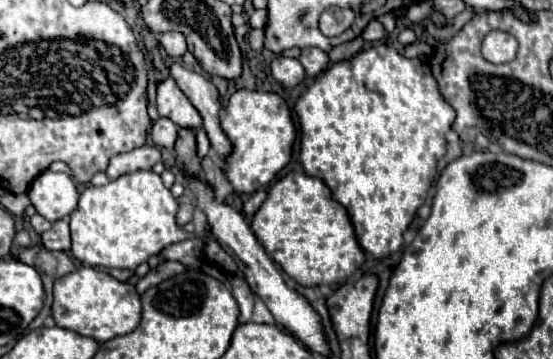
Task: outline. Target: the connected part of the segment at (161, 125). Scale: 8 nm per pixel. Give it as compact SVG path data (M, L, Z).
M160 117L160 119L152 125L150 135L152 135L152 141L154 141L156 145L170 149L170 147L174 147L174 143L176 143L178 127L176 127L170 119L162 119L162 117Z

